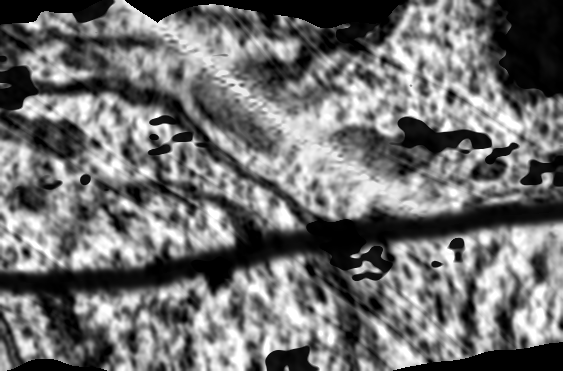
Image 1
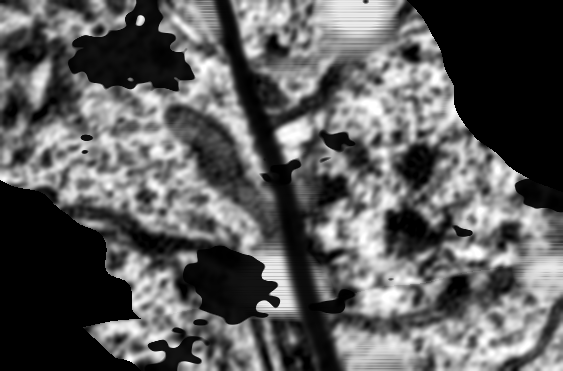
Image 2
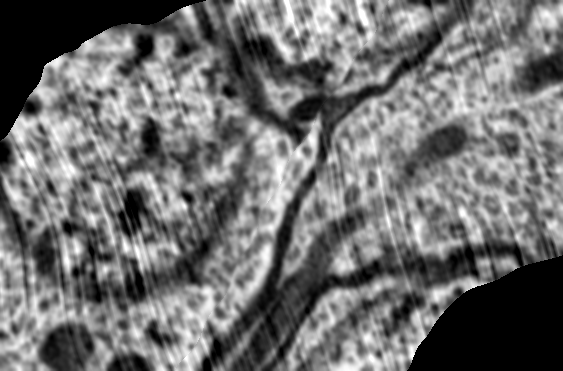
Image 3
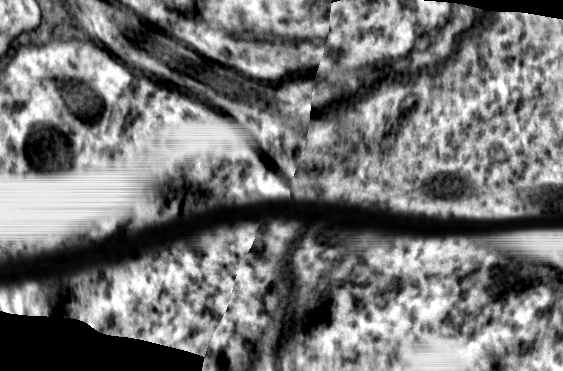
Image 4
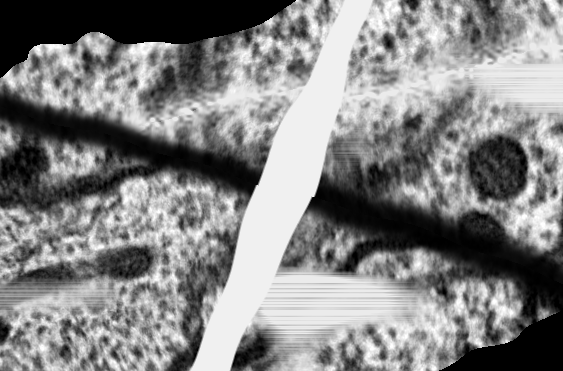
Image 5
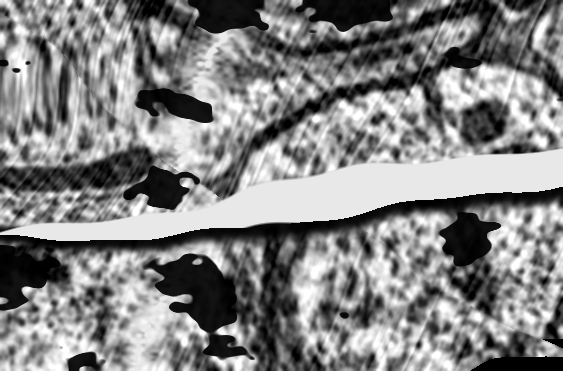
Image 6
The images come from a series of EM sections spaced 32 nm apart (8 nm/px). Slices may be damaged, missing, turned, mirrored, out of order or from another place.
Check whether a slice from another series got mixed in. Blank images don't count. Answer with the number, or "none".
none

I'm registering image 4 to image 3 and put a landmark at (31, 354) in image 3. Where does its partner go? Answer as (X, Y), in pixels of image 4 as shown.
(15, 160)

